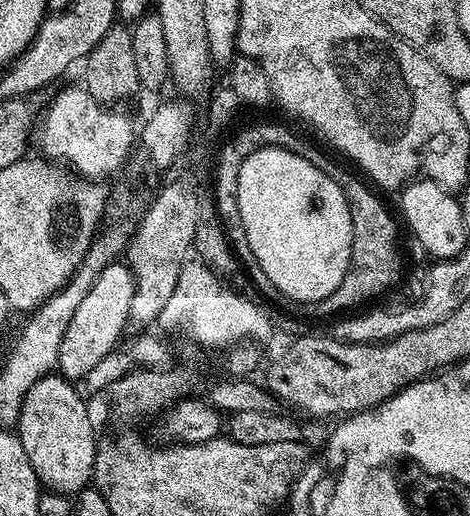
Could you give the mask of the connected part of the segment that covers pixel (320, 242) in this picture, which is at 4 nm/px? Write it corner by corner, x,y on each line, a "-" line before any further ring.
263,147
245,157
237,173
233,198
239,210
239,224
243,226
253,257
257,257
257,265
265,277
273,281
284,300
292,299
295,305
316,303
329,297
329,293
341,285
351,267
353,221
347,198
337,181
321,173
317,165
305,161
305,157
296,152
283,147

